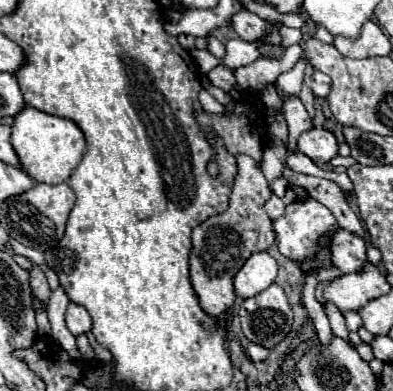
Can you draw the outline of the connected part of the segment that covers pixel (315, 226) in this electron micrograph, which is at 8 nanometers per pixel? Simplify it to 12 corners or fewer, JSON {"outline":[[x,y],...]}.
{"outline":[[314,198],[294,200],[274,220],[280,253],[300,264],[338,228]]}

